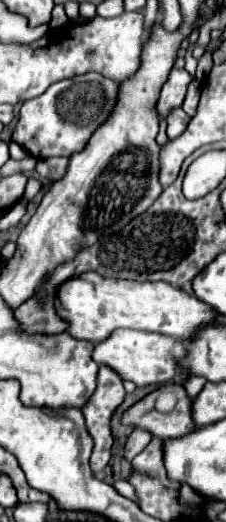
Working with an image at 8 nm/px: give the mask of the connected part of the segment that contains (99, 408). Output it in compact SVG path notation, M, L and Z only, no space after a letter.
M107 366L99 368L99 378L97 378L97 388L93 396L87 400L87 406L83 406L83 416L85 424L89 430L89 436L93 438L93 452L91 452L91 470L93 474L101 472L109 458L111 458L111 416L115 408L123 402L125 390L123 390L123 380L109 370Z

